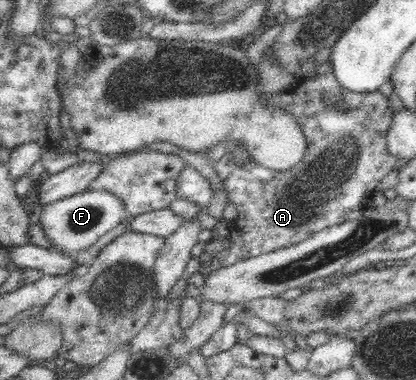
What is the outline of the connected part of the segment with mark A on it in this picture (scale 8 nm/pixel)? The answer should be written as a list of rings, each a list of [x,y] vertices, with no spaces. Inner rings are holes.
[[[328,62],[318,65],[317,75],[313,79],[300,80],[291,89],[271,95],[266,100],[266,107],[282,107],[284,113],[296,117],[307,143],[304,159],[293,168],[272,171],[252,158],[247,164],[240,165],[229,152],[212,165],[226,187],[228,201],[234,204],[239,215],[230,223],[231,231],[227,234],[228,247],[213,256],[210,266],[199,270],[202,277],[240,260],[252,259],[267,252],[302,243],[303,240],[314,236],[315,232],[334,227],[335,224],[355,221],[364,214],[367,208],[366,200],[373,194],[378,183],[396,169],[397,159],[387,150],[387,133],[393,122],[388,98],[380,94],[380,91],[353,93],[342,89],[340,83],[334,79],[332,65]],[[322,92],[343,98],[347,111],[324,105],[320,99]]]

